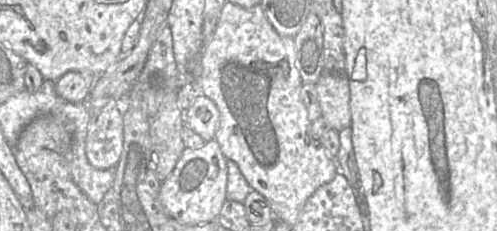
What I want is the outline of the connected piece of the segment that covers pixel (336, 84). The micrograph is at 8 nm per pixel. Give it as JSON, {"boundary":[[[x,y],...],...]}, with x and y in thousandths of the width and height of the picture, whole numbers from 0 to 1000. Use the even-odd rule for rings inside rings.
{"boundary":[[[650,307],[634,372],[646,511],[678,567],[704,545],[704,377],[698,329],[674,329]]]}

